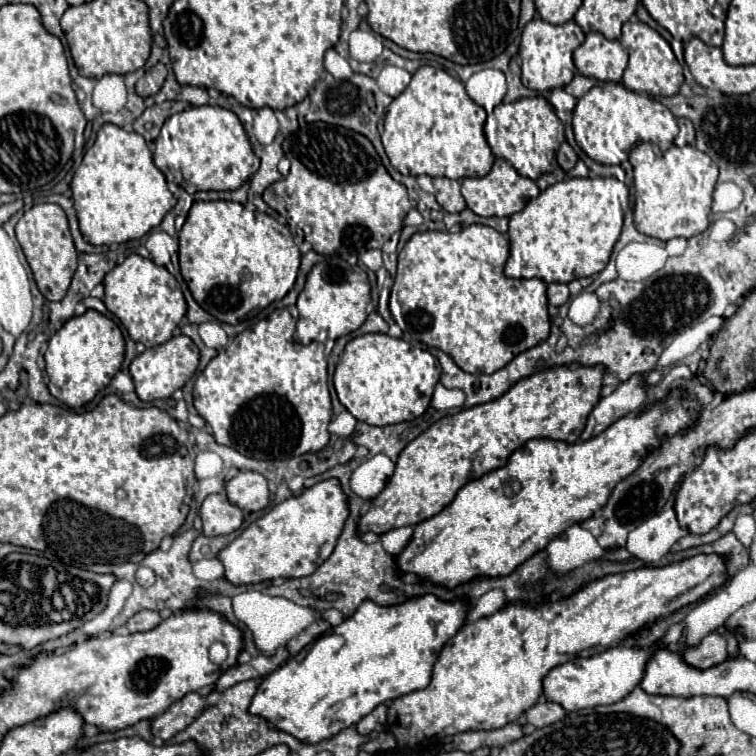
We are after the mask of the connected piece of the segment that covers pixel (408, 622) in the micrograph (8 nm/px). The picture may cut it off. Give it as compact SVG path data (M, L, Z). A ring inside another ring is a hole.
M435 595L409 599L395 607L361 603L355 615L317 637L307 649L267 675L249 705L249 713L265 717L271 727L285 731L303 743L315 745L323 739L331 739L339 731L357 725L377 705L427 687L439 647L443 647L443 643L459 631L465 617L467 611L463 611L463 603L443 603Z

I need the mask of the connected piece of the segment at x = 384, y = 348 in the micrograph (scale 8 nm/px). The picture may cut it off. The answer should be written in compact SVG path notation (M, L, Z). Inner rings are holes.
M369 333L345 345L333 375L335 391L347 411L369 425L385 427L417 419L431 403L441 367L427 349L413 349L407 341L383 333Z

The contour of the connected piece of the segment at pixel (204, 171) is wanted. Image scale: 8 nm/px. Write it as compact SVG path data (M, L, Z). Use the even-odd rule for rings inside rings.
M213 105L191 107L169 117L155 141L153 161L167 181L177 183L191 195L197 191L239 189L259 169L259 157L253 153L237 115Z

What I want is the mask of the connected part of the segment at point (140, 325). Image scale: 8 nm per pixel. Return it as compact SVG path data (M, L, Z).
M137 253L129 255L121 265L109 271L103 279L103 287L103 303L107 309L125 325L129 337L145 347L167 343L173 335L173 329L187 313L187 303L175 277L165 267L159 267L151 259L145 259Z

